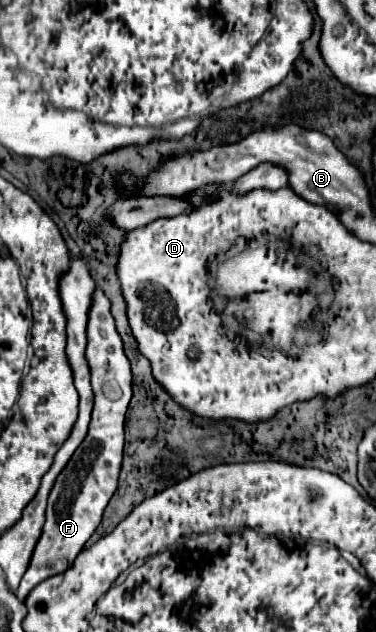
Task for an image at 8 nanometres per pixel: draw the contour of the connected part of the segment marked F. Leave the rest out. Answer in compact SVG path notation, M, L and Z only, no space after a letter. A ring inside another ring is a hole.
M101 290L95 292L95 306L91 308L91 320L87 324L87 360L95 392L95 408L89 424L89 434L75 450L51 490L43 534L35 546L31 564L17 588L19 600L25 600L25 596L39 582L59 572L65 572L73 564L85 542L99 526L103 510L113 492L117 490L117 478L123 458L123 424L131 400L131 366L123 352L121 336L115 328L111 302Z

